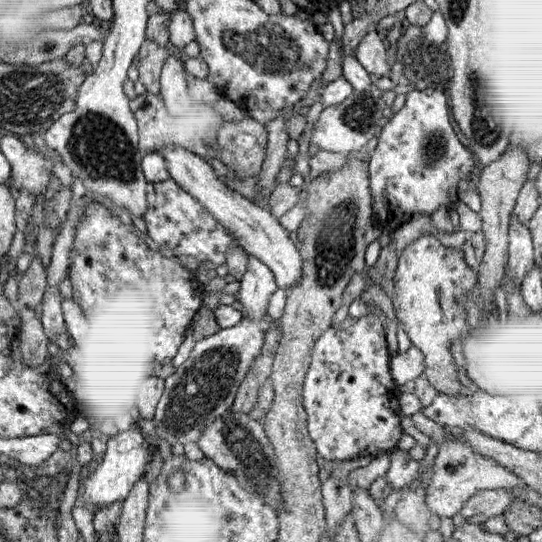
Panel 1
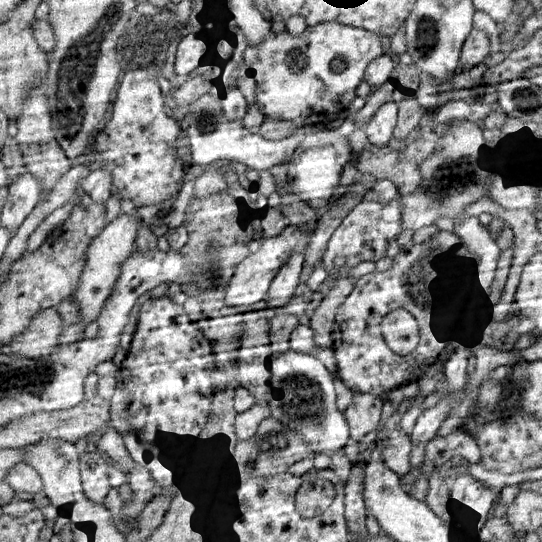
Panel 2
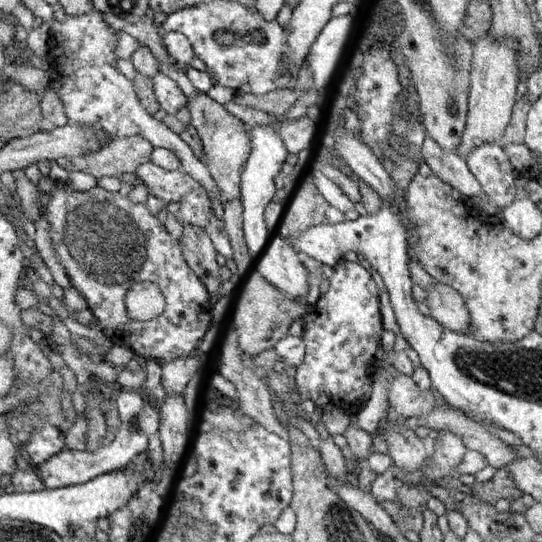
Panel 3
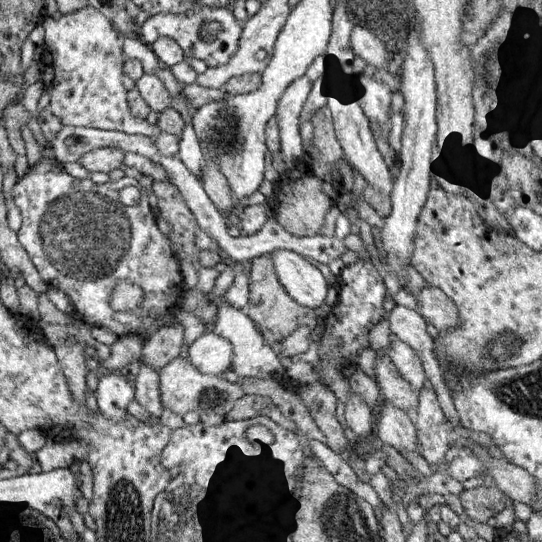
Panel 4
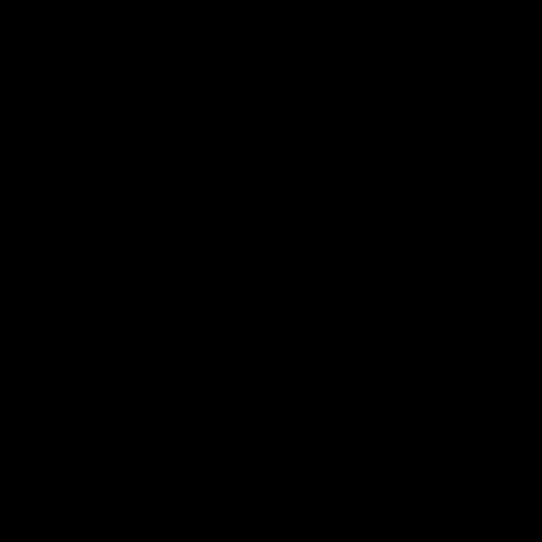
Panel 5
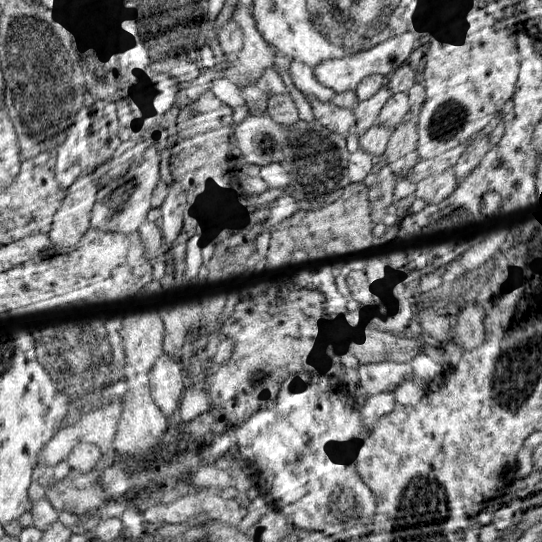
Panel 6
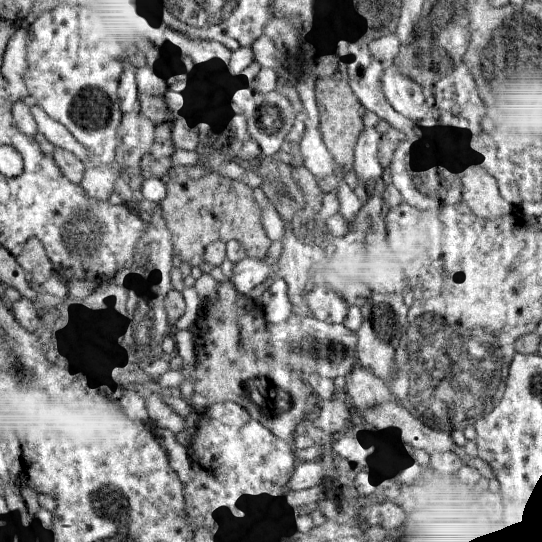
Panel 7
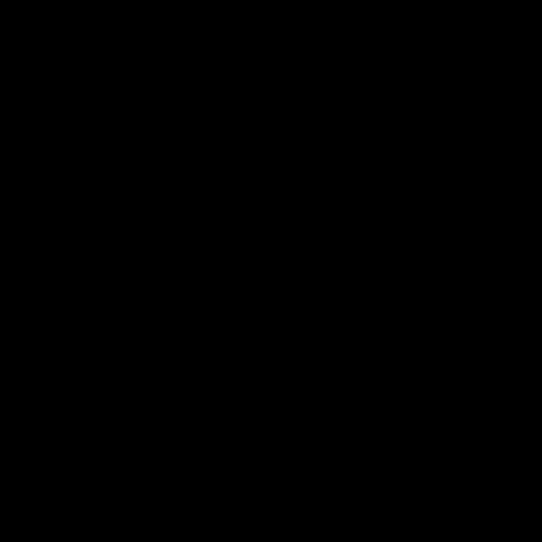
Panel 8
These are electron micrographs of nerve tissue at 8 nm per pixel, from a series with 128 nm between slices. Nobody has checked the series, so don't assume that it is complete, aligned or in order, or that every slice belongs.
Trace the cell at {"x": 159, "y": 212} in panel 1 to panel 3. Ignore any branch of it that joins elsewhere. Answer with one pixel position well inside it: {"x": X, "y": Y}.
{"x": 188, "y": 202}

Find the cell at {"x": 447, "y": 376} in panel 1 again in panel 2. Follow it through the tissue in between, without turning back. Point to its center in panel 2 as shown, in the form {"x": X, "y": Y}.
{"x": 108, "y": 252}

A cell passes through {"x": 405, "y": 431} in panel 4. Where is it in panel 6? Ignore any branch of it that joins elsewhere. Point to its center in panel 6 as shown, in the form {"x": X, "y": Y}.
{"x": 167, "y": 381}

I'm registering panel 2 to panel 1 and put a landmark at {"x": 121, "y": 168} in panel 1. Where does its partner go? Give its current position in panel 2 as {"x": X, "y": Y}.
{"x": 423, "y": 203}

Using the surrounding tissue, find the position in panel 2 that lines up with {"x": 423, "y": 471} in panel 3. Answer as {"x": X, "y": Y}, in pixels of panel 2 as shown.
{"x": 83, "y": 490}

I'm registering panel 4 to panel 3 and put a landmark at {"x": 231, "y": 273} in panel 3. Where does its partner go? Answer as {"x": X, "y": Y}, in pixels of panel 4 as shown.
{"x": 218, "y": 260}

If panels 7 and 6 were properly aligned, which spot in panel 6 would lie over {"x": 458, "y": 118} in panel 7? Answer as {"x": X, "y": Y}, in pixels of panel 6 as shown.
{"x": 89, "y": 149}

